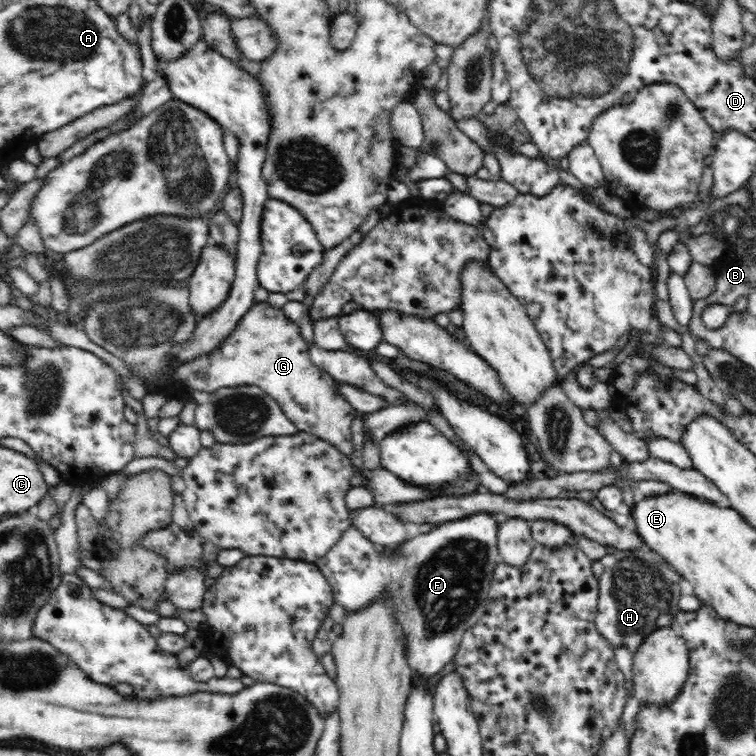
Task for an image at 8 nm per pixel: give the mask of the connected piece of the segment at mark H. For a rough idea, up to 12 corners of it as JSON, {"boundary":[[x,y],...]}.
{"boundary":[[646,543],[600,561],[596,629],[634,654],[681,576]]}

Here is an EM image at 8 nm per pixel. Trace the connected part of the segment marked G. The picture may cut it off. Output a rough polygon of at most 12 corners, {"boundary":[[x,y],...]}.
{"boundary":[[189,287],[90,304],[83,332],[147,392],[254,385],[298,431],[353,453],[358,412],[298,322],[255,303],[173,368]]}

